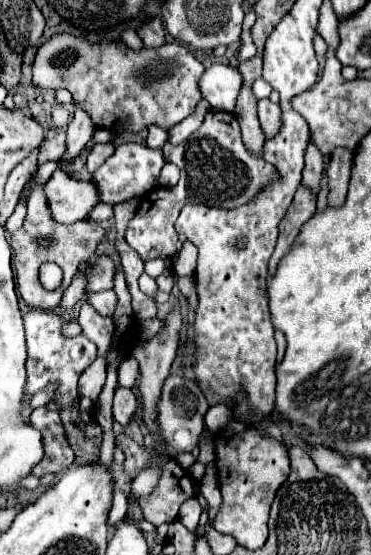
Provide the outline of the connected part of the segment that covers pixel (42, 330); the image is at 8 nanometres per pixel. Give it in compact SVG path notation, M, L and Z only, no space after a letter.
M29 309L23 313L25 337L27 337L27 381L25 397L33 397L51 383L59 383L59 389L53 395L53 401L65 411L79 405L79 377L95 359L95 345L81 333L75 337L63 337L63 317L59 313L45 313L41 309Z

